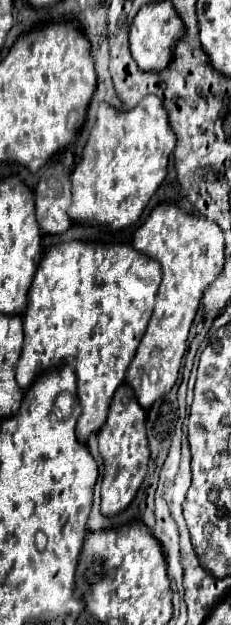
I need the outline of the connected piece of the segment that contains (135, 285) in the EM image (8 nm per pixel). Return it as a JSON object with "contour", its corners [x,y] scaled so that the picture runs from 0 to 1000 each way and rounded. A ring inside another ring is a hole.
{"contour":[[[290,386],[212,395],[117,469],[117,494],[100,501],[108,549],[74,581],[74,613],[117,622],[152,600],[195,590],[299,581],[333,603],[333,635],[351,645],[351,667],[333,674],[333,706],[368,709],[394,693],[420,693],[463,670],[472,645],[498,622],[532,613],[541,594],[584,568],[584,558],[636,526],[654,498],[671,491],[680,462],[697,453],[697,424],[593,405],[541,389],[429,386]]]}

